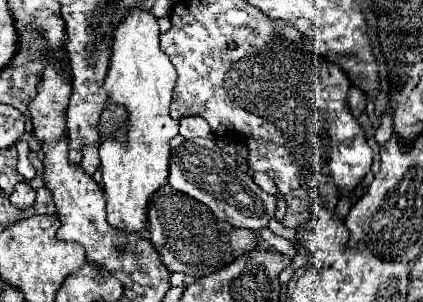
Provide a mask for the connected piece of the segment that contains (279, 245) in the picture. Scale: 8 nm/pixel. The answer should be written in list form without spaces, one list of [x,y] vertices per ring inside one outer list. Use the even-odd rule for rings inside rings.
[[[263,228],[263,230],[259,232],[259,236],[263,238],[263,242],[265,242],[265,244],[273,246],[277,252],[281,252],[281,254],[285,254],[285,256],[289,256],[289,258],[293,258],[293,256],[297,254],[297,248],[295,248],[295,244],[293,244],[293,242],[289,242],[289,240],[285,240],[285,238],[277,236],[277,234],[273,234],[273,232],[271,232],[271,230],[267,230],[267,228]]]

